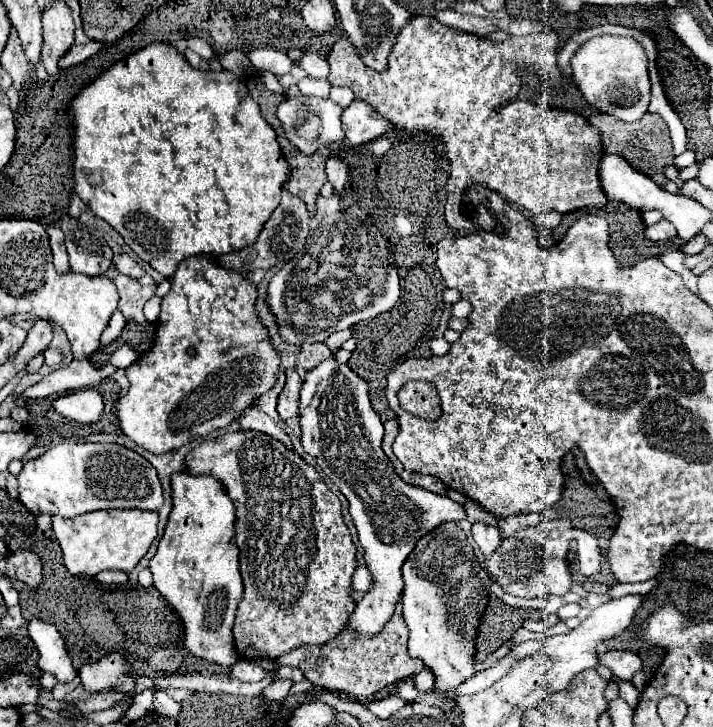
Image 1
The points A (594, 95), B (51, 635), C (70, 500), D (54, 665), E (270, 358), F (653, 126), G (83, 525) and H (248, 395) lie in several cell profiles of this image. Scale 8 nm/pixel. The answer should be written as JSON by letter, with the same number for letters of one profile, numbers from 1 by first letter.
{"A":1,"B":2,"C":3,"D":2,"E":4,"F":5,"G":6,"H":4}

